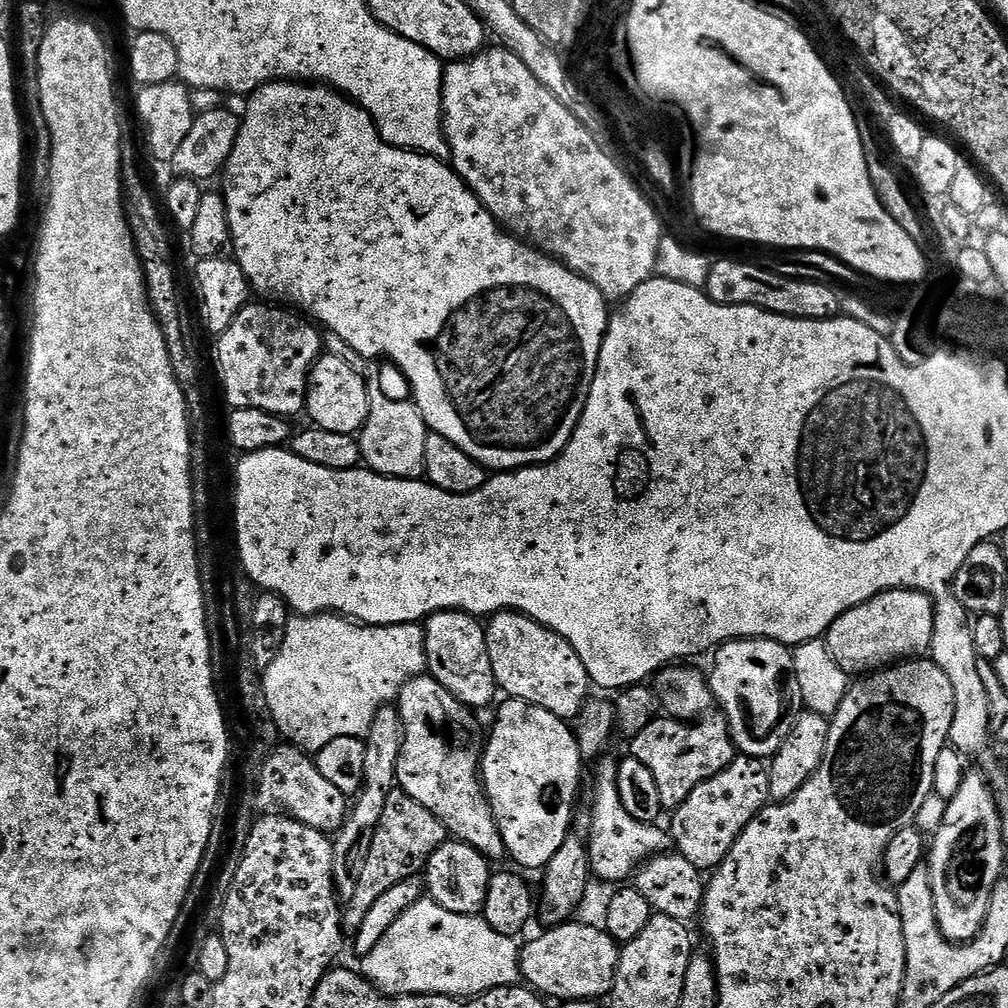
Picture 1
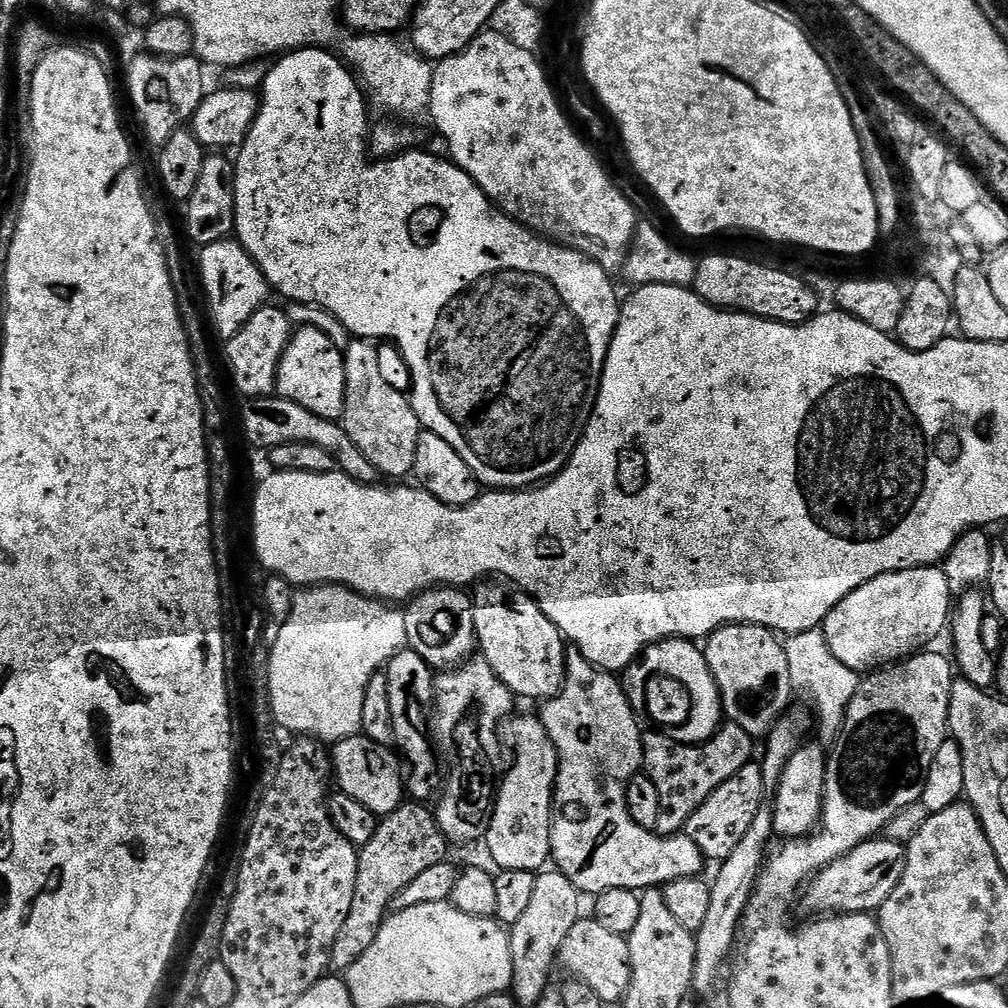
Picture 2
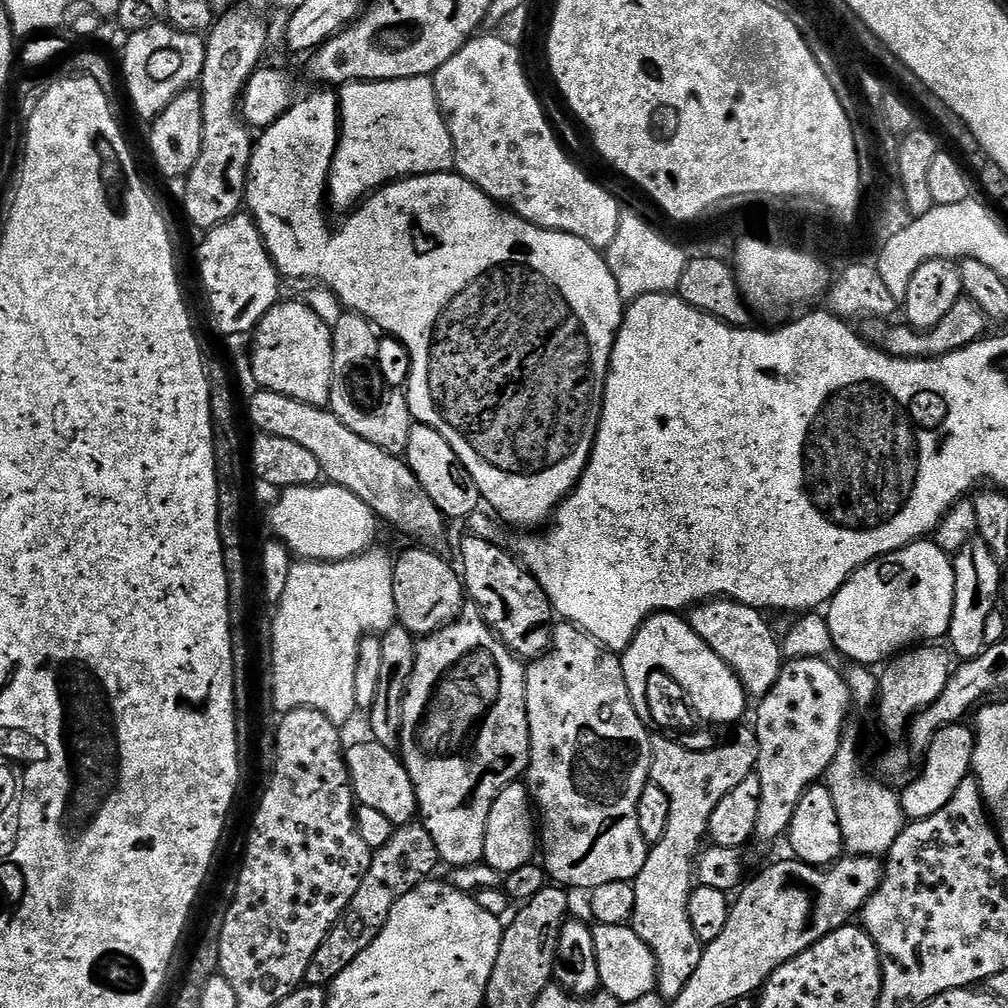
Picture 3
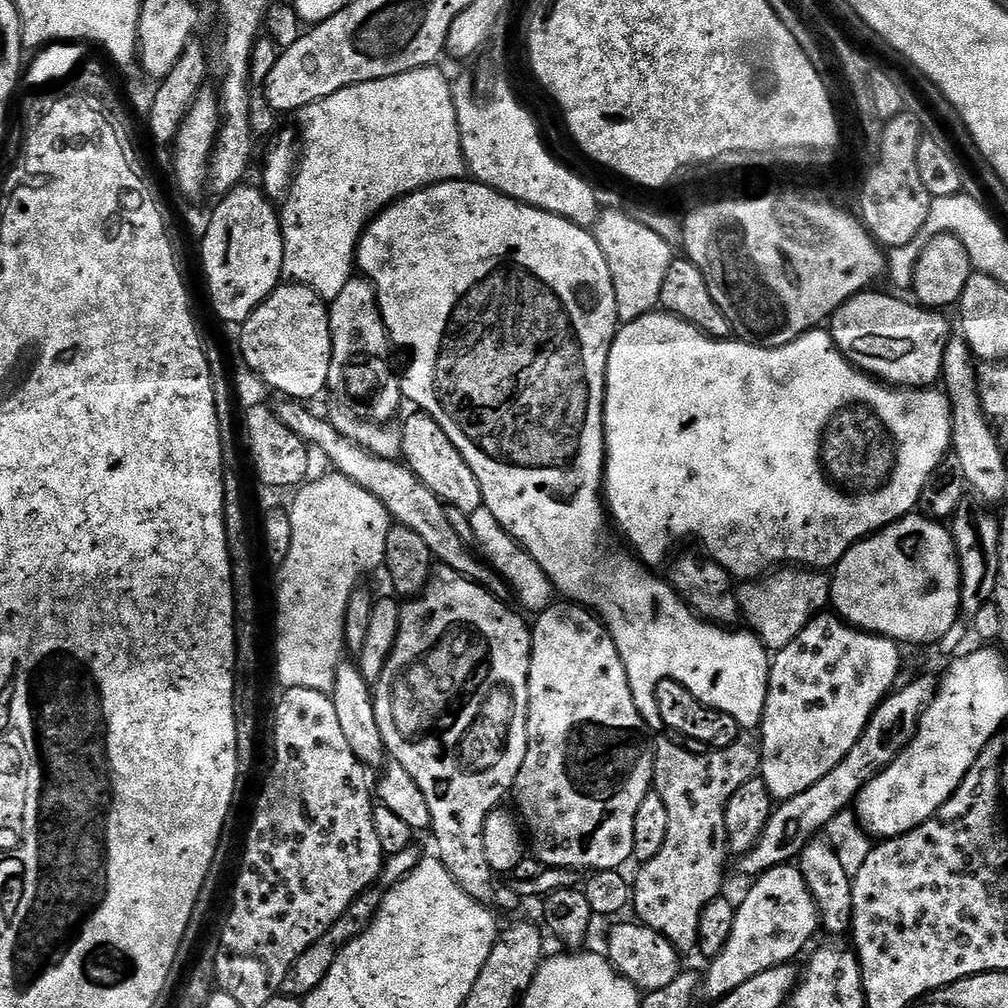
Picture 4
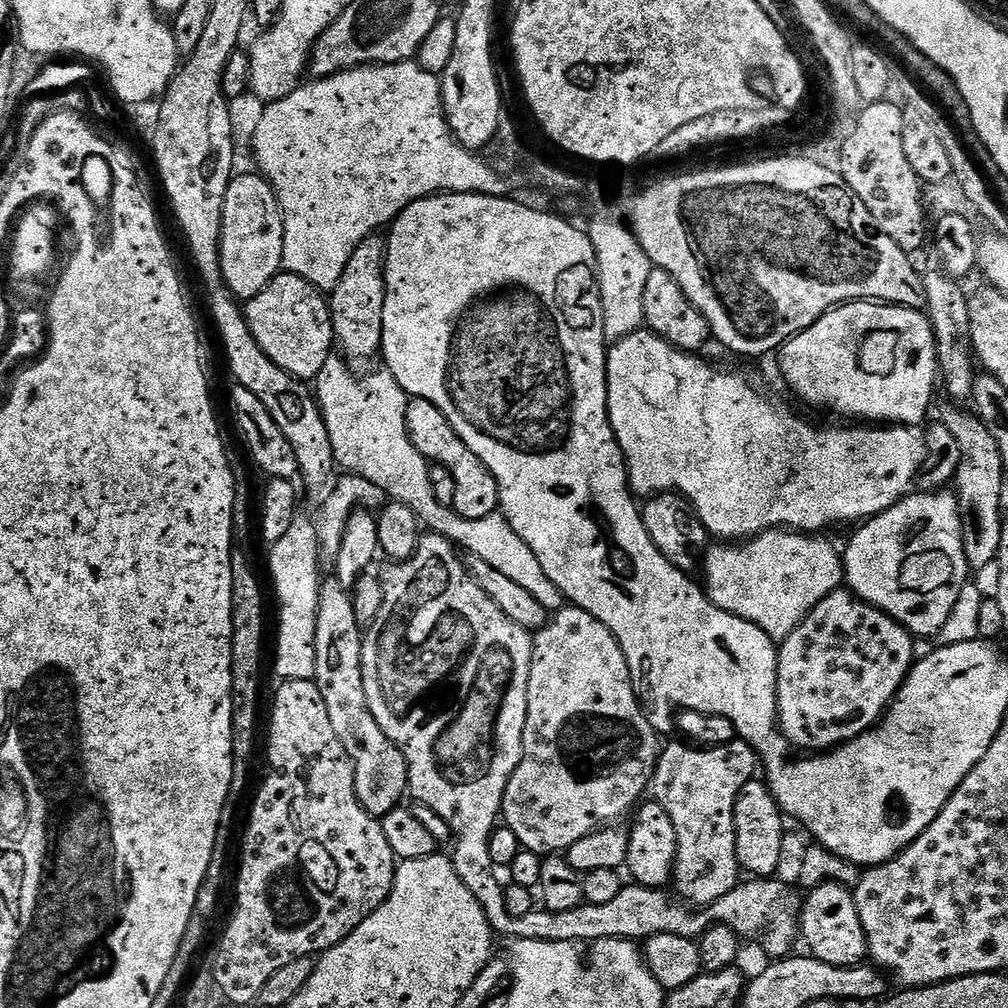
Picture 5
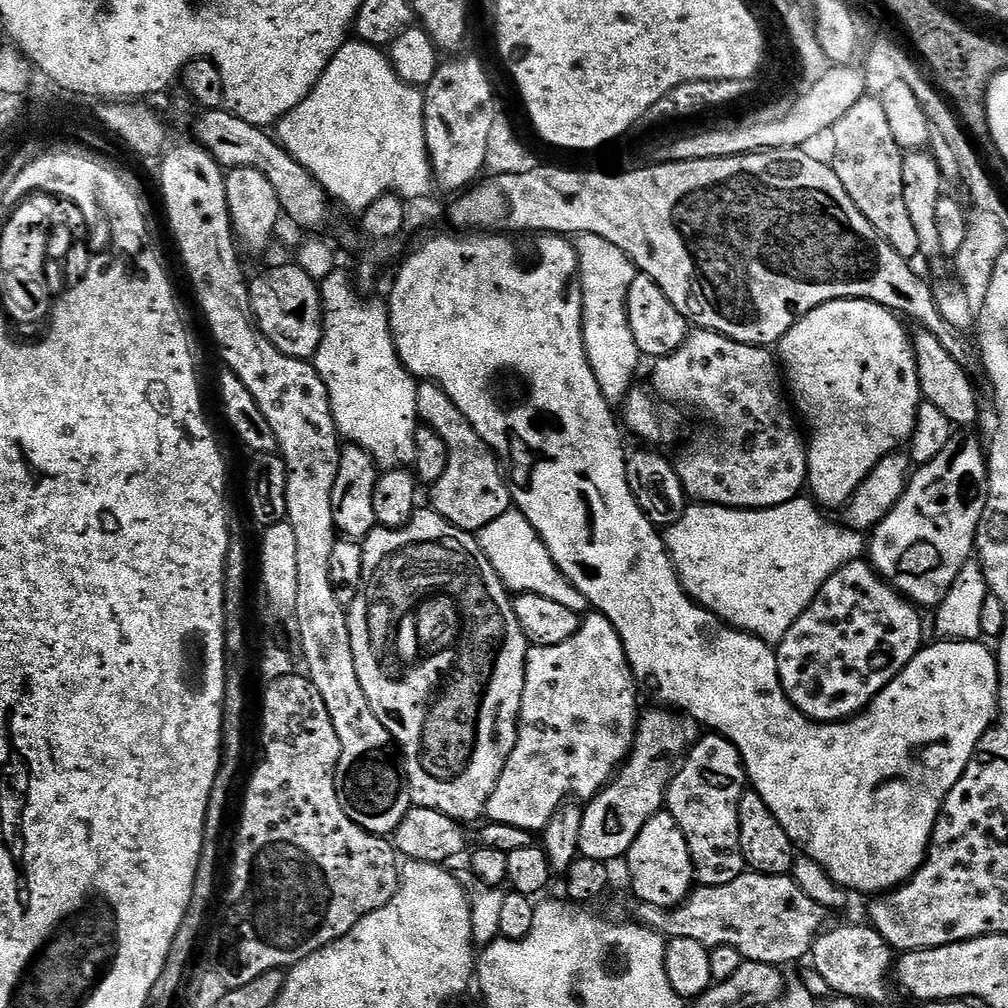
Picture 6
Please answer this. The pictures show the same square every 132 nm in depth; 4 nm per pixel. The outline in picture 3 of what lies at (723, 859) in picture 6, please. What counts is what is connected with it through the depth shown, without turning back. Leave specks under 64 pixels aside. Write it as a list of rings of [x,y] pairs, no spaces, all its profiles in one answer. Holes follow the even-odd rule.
[[[739,728],[729,744],[717,748],[687,748],[676,740],[667,740],[667,735],[652,736],[650,780],[670,798],[670,822],[666,822],[666,834],[649,847],[646,866],[636,875],[630,927],[654,954],[658,966],[656,991],[665,1002],[674,1001],[682,994],[686,982],[690,982],[690,974],[698,970],[706,947],[698,934],[694,934],[694,926],[690,926],[690,894],[696,880],[696,862],[708,840],[710,817],[718,802],[756,770],[756,729]]]

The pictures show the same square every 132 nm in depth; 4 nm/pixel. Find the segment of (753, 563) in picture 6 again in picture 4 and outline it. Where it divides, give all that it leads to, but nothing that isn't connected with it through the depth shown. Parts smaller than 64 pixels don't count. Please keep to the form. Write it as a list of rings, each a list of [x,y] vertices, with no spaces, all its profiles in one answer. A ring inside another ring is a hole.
[[[780,570],[767,578],[741,583],[738,603],[743,619],[748,619],[747,627],[764,643],[769,653],[775,654],[790,646],[812,617],[829,607],[830,580],[820,570]]]

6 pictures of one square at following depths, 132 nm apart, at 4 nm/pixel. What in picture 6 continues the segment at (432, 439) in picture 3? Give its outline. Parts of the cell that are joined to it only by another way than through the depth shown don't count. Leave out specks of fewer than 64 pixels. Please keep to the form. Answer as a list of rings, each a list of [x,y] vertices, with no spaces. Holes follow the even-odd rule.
[[[431,382],[419,385],[418,414],[427,427],[441,436],[449,452],[446,472],[430,488],[431,508],[464,532],[480,533],[490,522],[494,522],[494,518],[502,518],[512,504],[510,485],[502,471],[501,461],[476,433],[474,426],[470,426],[462,410],[458,410],[458,406],[454,406],[451,398],[440,389],[440,385]]]

